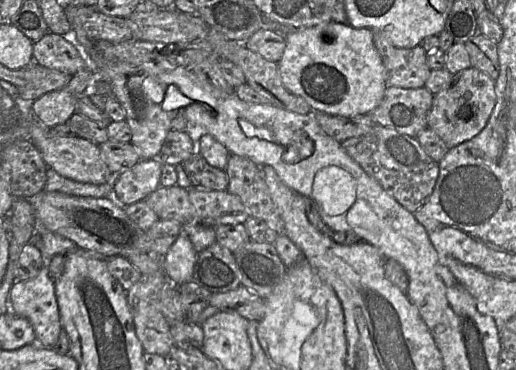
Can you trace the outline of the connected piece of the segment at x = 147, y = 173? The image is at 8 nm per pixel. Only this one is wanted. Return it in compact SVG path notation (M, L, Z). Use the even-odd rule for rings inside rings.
M158 158L141 159L133 167L115 175L113 198L122 206L144 200L160 187L162 164Z

